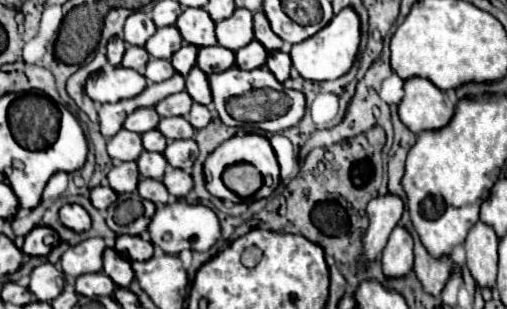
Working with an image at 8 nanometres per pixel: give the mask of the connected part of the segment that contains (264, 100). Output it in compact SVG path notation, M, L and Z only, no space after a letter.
M235 65L223 73L209 75L209 83L215 109L225 125L243 127L245 131L259 129L277 133L297 125L305 115L305 95L301 91L281 85L275 75L265 67L259 67L255 71L243 71Z

